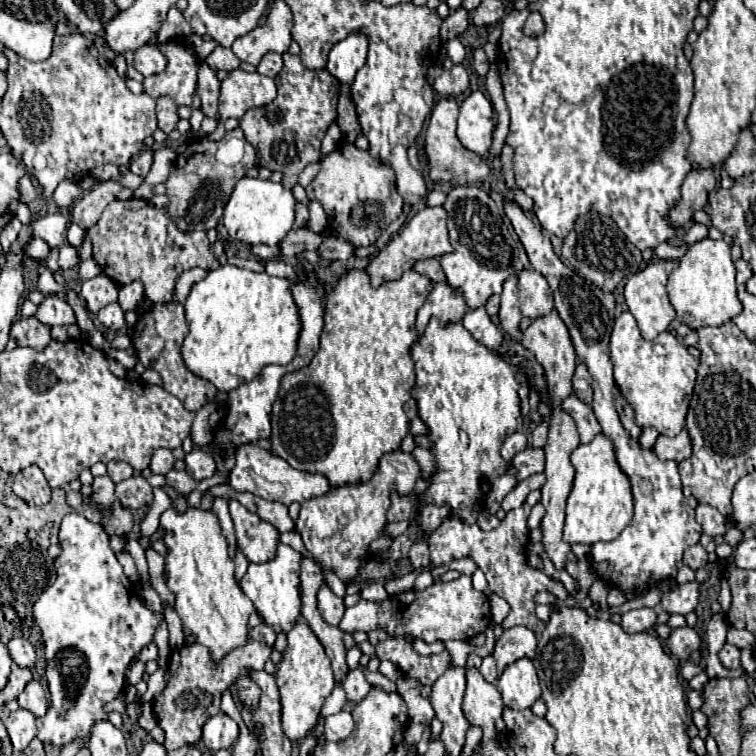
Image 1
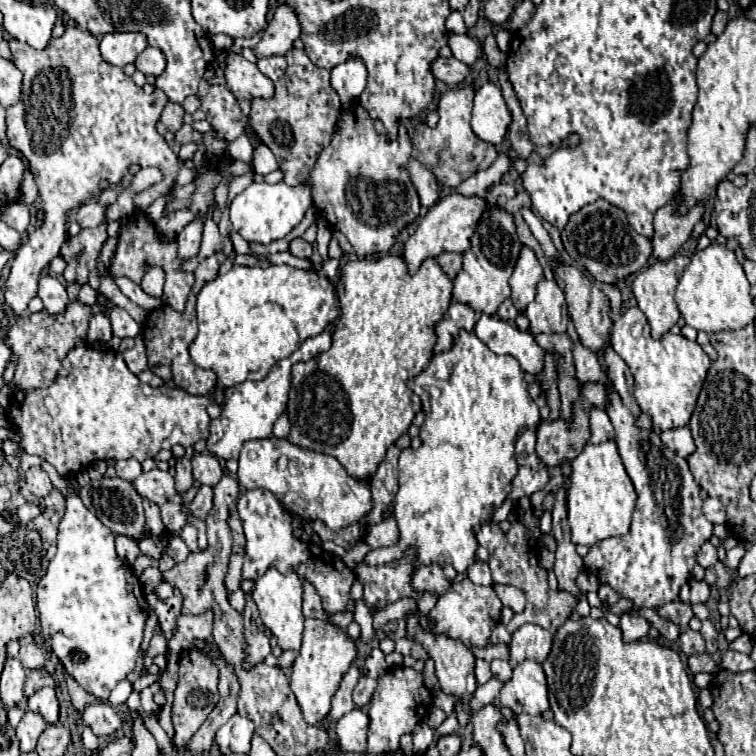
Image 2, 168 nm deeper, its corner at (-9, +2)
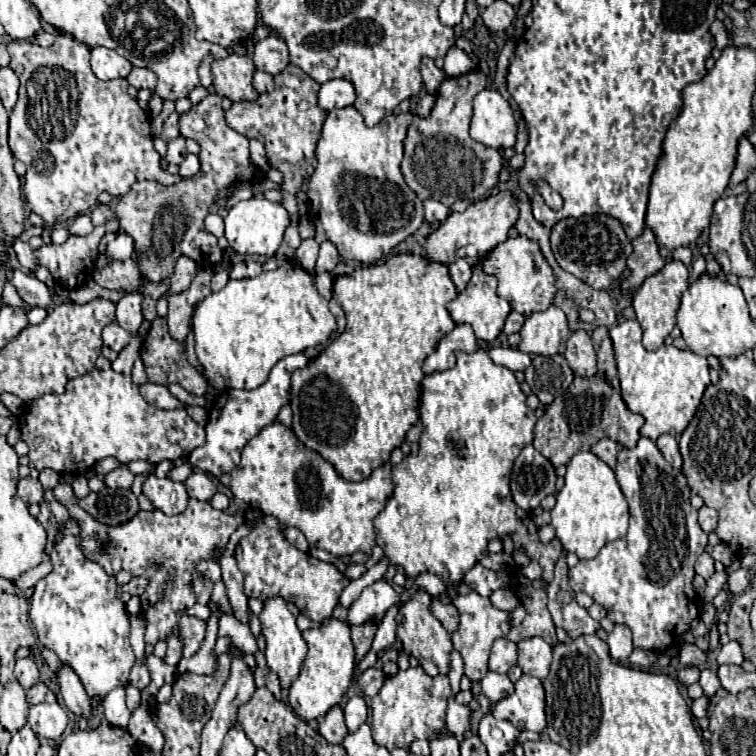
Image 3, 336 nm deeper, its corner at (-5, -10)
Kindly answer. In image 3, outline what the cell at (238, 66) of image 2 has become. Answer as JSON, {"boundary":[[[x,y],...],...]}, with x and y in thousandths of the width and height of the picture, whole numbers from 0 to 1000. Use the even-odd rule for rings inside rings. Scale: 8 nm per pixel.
{"boundary":[[[302,71],[294,79],[280,82],[280,101],[286,124],[304,130],[307,135],[339,132],[341,122],[333,114],[336,82],[328,71]]]}

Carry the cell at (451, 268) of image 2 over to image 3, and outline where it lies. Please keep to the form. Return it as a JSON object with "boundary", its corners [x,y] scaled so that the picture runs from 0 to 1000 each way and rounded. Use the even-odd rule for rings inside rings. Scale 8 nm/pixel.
{"boundary":[[[603,344],[593,354],[595,354],[595,365],[598,365],[598,373],[603,376],[606,386],[614,386],[616,376],[619,376],[619,370],[624,365],[624,352],[616,344]]]}

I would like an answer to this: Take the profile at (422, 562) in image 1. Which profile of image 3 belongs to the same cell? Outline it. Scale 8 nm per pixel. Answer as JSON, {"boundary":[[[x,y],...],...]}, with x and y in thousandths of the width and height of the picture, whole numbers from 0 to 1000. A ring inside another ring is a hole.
{"boundary":[[[571,794],[571,812],[585,823],[585,828],[590,833],[595,833],[595,839],[606,831],[606,807],[598,799],[585,799],[582,794]]]}

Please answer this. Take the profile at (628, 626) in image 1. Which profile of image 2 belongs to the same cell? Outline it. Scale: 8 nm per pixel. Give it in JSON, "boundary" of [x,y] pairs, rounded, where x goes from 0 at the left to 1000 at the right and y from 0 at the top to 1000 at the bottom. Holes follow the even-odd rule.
{"boundary":[[[825,810],[820,815],[820,833],[825,841],[825,849],[841,849],[852,841],[857,841],[860,833],[860,823],[844,812],[831,812]]]}

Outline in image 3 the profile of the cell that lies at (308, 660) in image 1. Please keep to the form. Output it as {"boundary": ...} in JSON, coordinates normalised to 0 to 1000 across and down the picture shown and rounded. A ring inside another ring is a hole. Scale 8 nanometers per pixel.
{"boundary":[[[447,817],[431,820],[423,831],[410,831],[399,836],[407,849],[407,868],[402,873],[397,894],[384,907],[384,934],[399,952],[418,952],[429,947],[439,934],[450,931],[455,923],[466,894],[468,894],[468,854],[463,847],[463,825]]]}

